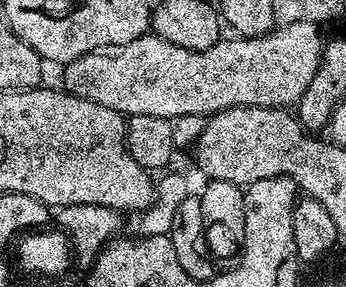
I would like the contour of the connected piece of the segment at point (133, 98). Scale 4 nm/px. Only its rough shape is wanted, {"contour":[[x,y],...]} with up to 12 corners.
{"contour":[[286,23],[214,48],[151,32],[63,67],[131,116],[291,107],[325,35]]}

